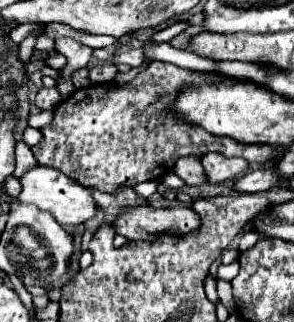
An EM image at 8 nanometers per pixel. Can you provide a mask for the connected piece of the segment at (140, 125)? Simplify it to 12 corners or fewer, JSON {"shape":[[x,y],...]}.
{"shape":[[154,60],[124,86],[80,88],[32,146],[86,188],[158,180],[178,158],[256,164],[270,146],[168,112],[210,82]]}

